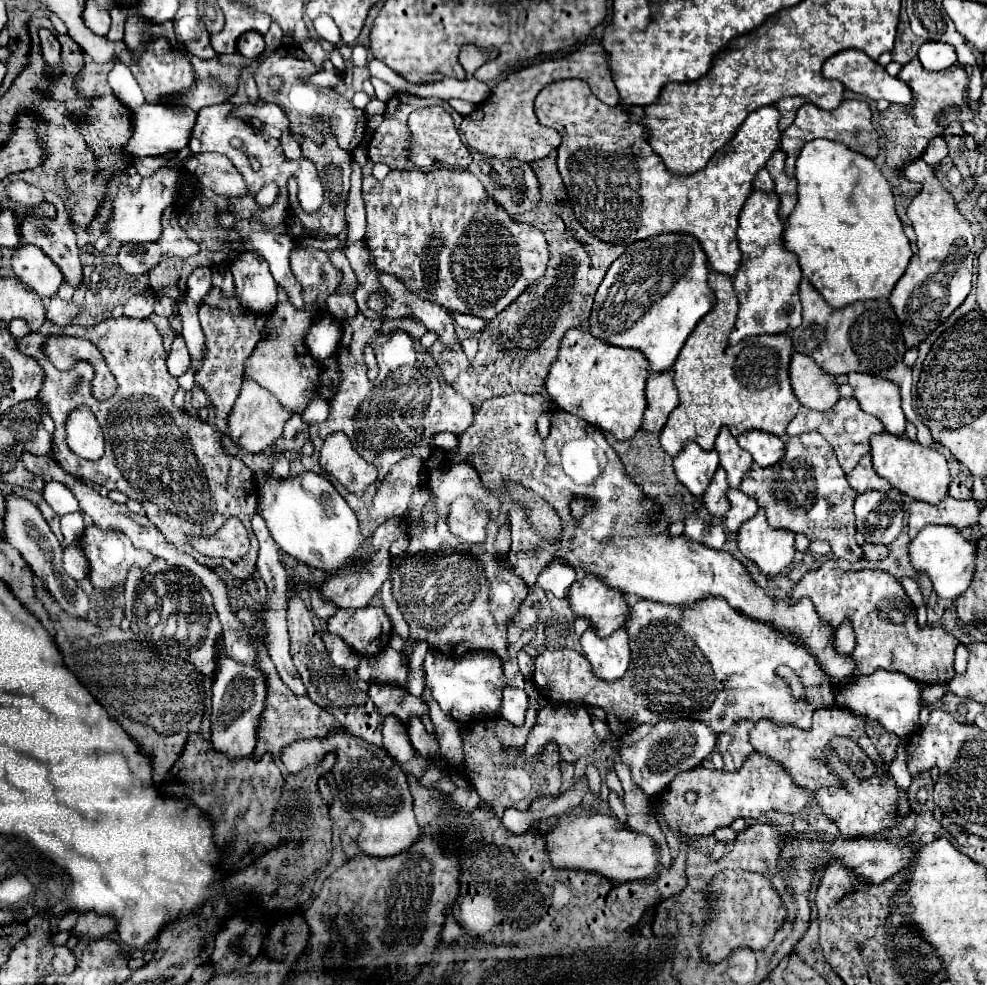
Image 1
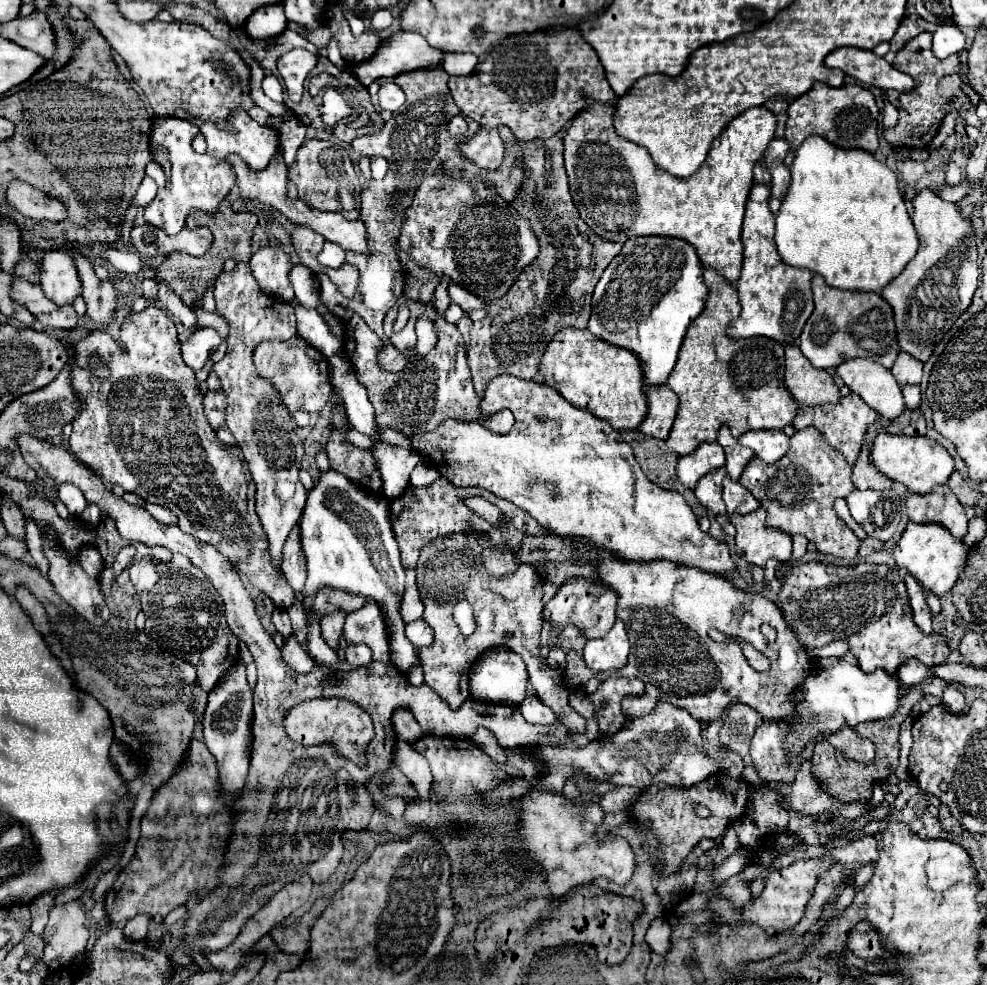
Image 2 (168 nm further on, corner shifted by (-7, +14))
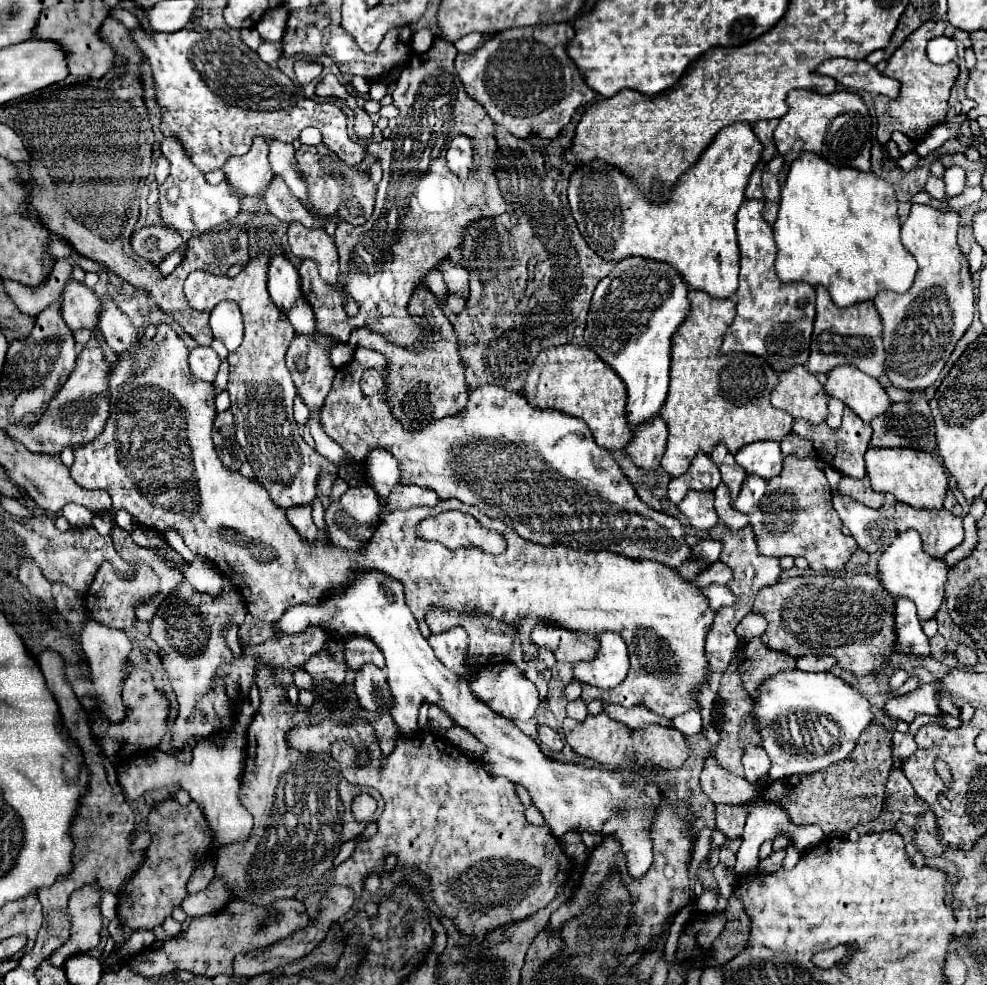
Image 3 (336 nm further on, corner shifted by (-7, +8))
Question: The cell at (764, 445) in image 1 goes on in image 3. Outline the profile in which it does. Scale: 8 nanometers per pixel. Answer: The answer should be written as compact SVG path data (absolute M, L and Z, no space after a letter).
M753 442L751 446L743 446L743 450L739 450L735 462L747 474L757 474L769 480L781 472L783 454L777 442Z

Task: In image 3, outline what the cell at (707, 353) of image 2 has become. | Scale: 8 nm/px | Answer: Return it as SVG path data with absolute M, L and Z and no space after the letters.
M689 290L687 298L691 302L691 310L671 338L669 394L661 408L661 418L667 422L669 432L667 450L661 458L661 468L669 476L685 474L687 466L691 464L691 458L695 458L697 452L709 454L719 442L723 442L731 454L737 454L737 450L757 440L781 442L793 426L791 414L775 410L769 402L769 394L775 388L779 374L775 374L775 370L771 370L771 366L763 362L763 358L755 358L751 354L719 354L723 334L735 318L735 304L731 300L715 300L699 290Z

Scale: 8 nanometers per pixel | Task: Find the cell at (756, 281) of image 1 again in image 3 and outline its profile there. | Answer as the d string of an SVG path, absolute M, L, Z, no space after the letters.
M745 200L737 212L737 242L741 254L737 316L723 336L721 354L745 352L761 356L775 372L785 372L797 364L807 364L811 332L815 322L815 288L803 282L783 284L775 274L777 246L773 228L761 218L763 200Z

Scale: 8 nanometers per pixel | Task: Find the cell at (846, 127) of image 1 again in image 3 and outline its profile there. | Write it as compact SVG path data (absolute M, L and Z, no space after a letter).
M791 90L787 94L789 112L779 120L775 130L775 148L785 164L801 152L815 152L835 166L847 166L869 172L871 152L871 116L863 100L853 92L833 92L821 96L809 90Z

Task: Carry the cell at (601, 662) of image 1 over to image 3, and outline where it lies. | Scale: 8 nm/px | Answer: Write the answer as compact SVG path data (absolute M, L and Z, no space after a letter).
M615 632L599 636L599 650L593 662L579 662L573 668L573 680L597 688L619 686L629 672L629 656L623 638Z

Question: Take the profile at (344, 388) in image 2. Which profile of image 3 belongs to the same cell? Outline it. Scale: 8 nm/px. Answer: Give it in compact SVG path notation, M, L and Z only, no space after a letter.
M371 450L371 458L367 458L365 466L367 482L371 484L373 490L377 490L379 496L387 496L391 488L397 486L399 482L399 466L387 450Z

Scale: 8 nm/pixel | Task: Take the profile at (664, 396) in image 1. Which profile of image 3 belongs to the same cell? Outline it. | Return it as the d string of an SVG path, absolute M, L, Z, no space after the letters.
M661 416L653 418L647 424L641 424L635 434L633 440L629 442L629 446L625 448L631 462L643 470L657 470L659 468L659 460L663 456L665 450L665 442L667 442L667 426L663 422Z

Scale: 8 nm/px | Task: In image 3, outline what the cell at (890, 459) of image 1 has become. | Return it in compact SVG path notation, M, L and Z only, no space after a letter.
M869 448L865 452L867 476L875 492L893 494L897 502L905 502L913 508L941 510L947 492L947 472L939 458L929 452L919 452L911 448Z

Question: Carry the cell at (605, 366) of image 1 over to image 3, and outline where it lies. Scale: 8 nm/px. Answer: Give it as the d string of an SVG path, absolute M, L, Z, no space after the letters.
M563 344L563 346L553 346L551 350L543 350L535 358L525 378L523 398L539 410L549 408L581 418L589 426L597 446L601 448L619 450L625 448L633 438L633 428L629 426L625 416L625 402L627 402L625 384L607 364L601 362L601 358L593 350L585 346Z

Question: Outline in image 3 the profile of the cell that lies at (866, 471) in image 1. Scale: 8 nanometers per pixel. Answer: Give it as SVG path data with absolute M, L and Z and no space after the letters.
M843 476L841 482L839 482L839 488L837 488L839 494L859 502L859 504L865 504L869 508L881 508L883 506L883 498L885 494L879 494L875 490L871 490L867 478L863 480L857 480L857 478L849 478L849 476Z

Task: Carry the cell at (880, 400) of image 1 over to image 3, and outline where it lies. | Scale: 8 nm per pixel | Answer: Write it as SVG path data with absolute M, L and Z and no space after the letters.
M835 366L829 370L823 390L827 396L841 400L863 422L871 422L877 414L887 412L891 404L877 378L855 370L855 366Z

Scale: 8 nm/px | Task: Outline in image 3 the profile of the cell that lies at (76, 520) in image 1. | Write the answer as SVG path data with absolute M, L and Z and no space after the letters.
M95 514L93 516L93 528L101 534L101 536L107 536L111 532L111 528L115 526L115 518L109 514Z

